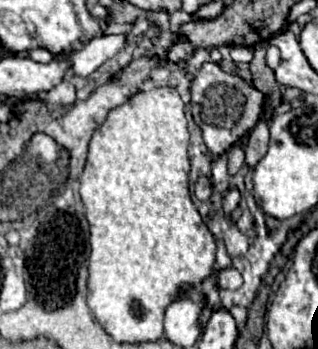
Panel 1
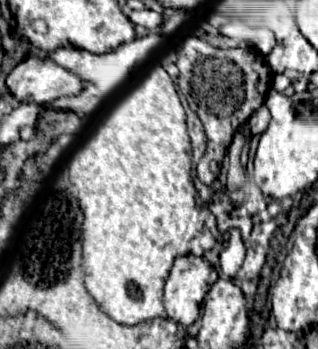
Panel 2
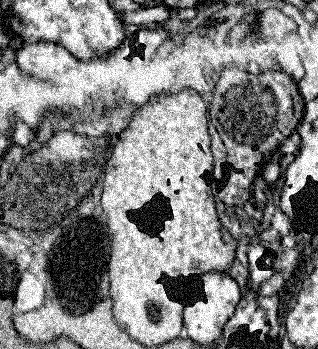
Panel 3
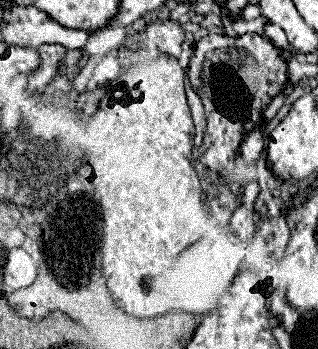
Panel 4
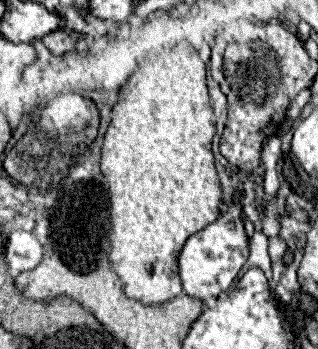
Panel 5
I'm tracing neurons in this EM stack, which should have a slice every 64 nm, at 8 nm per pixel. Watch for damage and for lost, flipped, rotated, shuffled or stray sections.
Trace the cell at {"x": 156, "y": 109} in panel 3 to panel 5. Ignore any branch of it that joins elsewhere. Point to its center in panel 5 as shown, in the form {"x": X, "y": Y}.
{"x": 157, "y": 155}

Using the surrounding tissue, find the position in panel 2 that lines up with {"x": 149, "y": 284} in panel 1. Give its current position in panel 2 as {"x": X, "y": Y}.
{"x": 150, "y": 266}

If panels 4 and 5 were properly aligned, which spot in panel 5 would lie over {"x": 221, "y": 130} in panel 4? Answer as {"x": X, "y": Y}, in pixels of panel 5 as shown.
{"x": 243, "y": 125}

